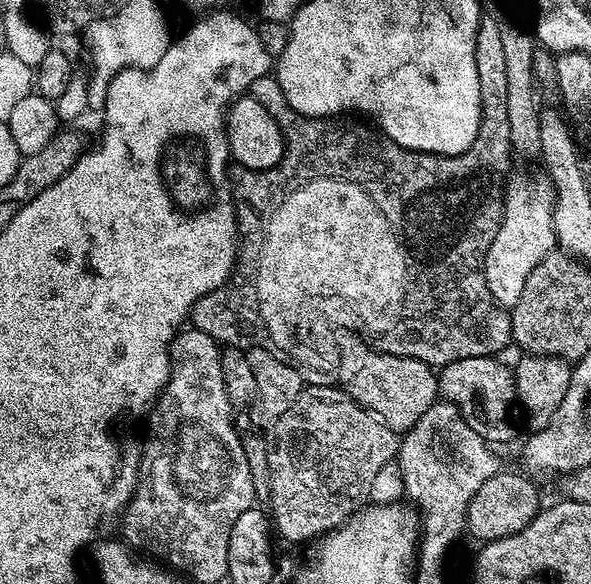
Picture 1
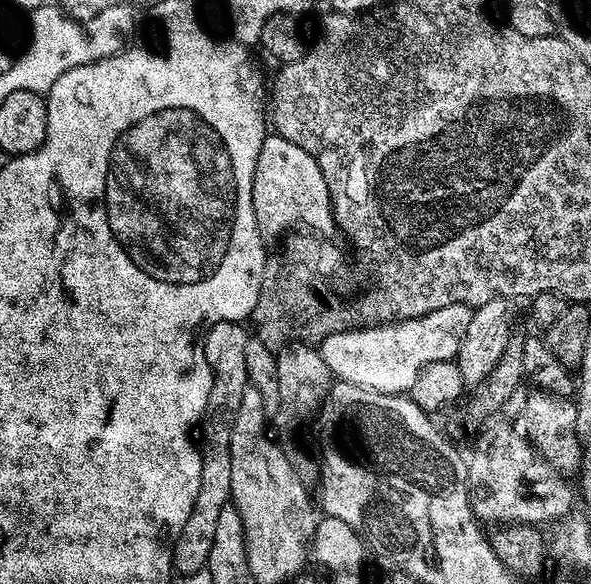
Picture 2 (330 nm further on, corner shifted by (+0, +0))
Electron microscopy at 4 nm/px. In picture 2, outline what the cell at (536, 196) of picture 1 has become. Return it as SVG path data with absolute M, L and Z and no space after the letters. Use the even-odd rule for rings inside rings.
M451 304L442 306L442 310L434 310L417 320L402 320L377 324L367 328L354 328L351 332L330 334L318 345L320 356L325 360L326 366L332 371L337 381L345 380L370 390L385 392L391 396L407 393L414 384L414 378L421 369L430 362L443 360L455 361L460 355L460 343L466 334L466 326L470 326L473 309L467 304Z

